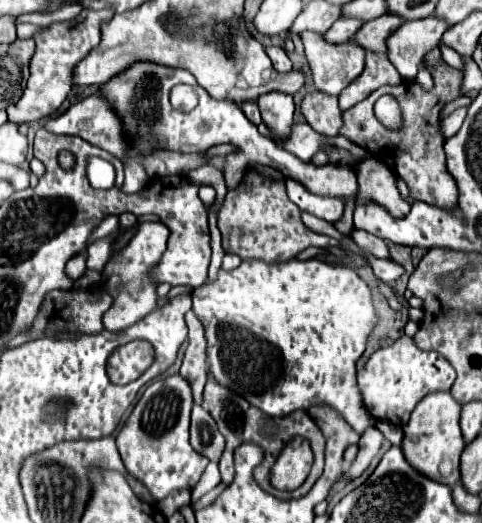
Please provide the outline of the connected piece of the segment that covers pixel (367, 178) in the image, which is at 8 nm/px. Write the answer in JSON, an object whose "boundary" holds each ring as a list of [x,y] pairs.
{"boundary":[[[371,157],[357,165],[357,181],[359,181],[359,199],[363,203],[377,203],[385,207],[393,217],[405,217],[411,209],[409,201],[401,201],[401,195],[395,187],[395,175],[389,171],[389,167]]]}

